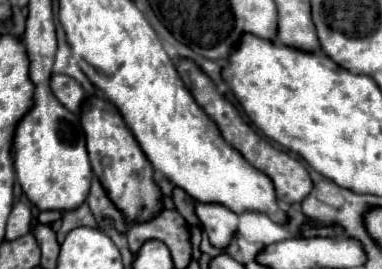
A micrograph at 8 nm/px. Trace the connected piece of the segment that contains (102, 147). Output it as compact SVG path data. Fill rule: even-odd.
M88 98L88 106L82 106L80 122L86 134L86 148L88 148L92 170L96 178L102 182L102 186L106 188L112 202L124 212L126 220L130 222L148 220L152 212L160 212L162 194L154 184L152 164L140 150L130 128L124 124L118 108L104 98ZM142 166L144 166L144 178L142 178Z

